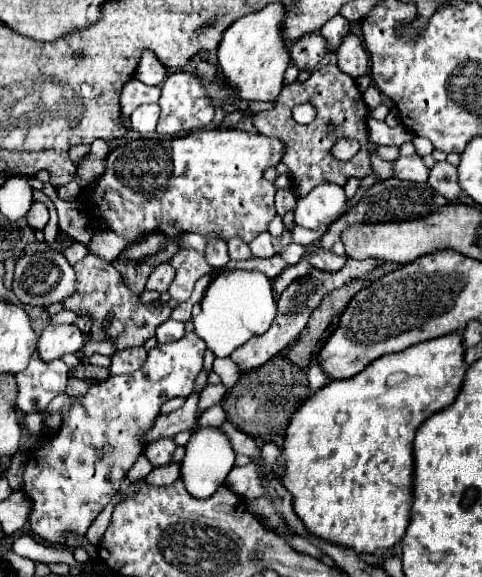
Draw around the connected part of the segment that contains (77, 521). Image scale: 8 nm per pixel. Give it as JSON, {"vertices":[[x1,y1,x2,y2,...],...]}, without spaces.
{"vertices":[[191,332,177,342,157,344,149,350,145,364,133,374,111,376,101,384,93,384,87,396,69,398,59,394,51,402,43,416,47,418,61,410,69,432,51,434,41,448,29,454,23,490,33,502,29,524,35,538,51,546,65,546,67,534,85,534,89,530,93,520,119,492,127,470,143,452,139,434,155,422,161,404,175,396,187,398,191,394,195,378,203,370,203,354,203,340]]}

